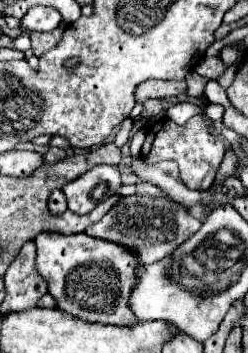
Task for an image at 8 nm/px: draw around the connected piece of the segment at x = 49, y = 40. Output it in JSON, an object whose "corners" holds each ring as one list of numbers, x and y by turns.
{"corners":[[56,27,54,31,48,31,48,33,36,33,36,31,30,31,32,53,34,53,36,57,40,57,42,53,46,53,46,51,52,49,54,45,58,45,58,41,62,39,62,33,64,33,62,27]]}

